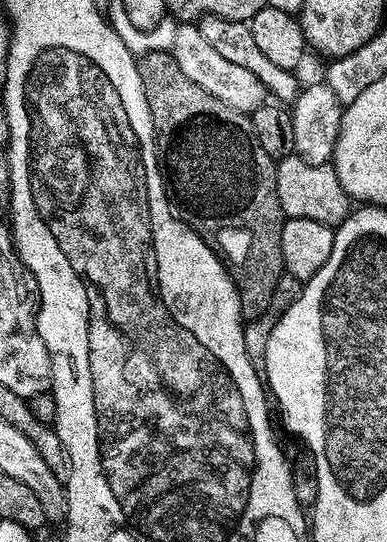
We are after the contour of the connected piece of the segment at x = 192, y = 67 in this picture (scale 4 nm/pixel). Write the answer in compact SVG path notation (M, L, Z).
M176 24L176 35L172 35L168 52L176 59L176 67L180 67L180 71L184 71L184 75L188 75L192 83L204 87L208 95L216 95L216 99L220 99L234 112L250 115L255 109L267 104L268 92L260 79L256 79L256 75L252 75L248 67L240 67L240 63L231 63L228 59L224 59L224 55L219 55L209 45L208 39L200 35L197 24Z

